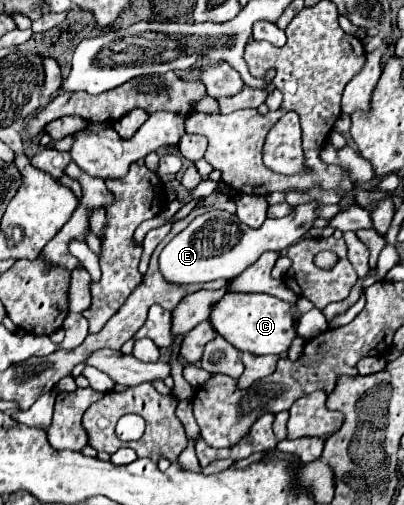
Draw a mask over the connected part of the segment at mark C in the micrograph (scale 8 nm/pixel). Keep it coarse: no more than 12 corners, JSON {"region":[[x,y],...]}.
{"region":[[226,293],[212,329],[238,351],[284,355],[292,305],[264,293]]}

